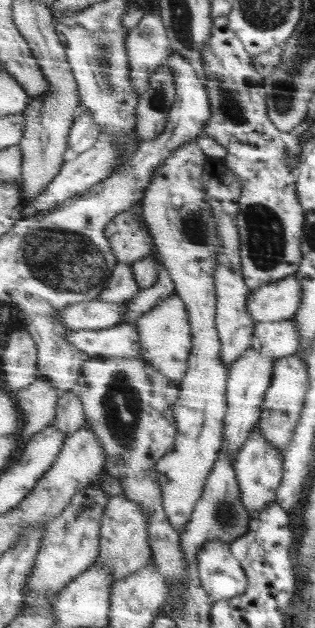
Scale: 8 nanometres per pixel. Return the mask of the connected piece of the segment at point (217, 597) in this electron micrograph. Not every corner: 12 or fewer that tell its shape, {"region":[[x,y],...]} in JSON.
{"region":[[220,539],[198,557],[214,604],[246,592],[243,562]]}

